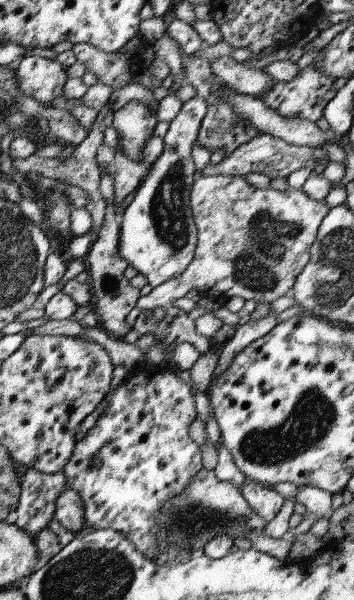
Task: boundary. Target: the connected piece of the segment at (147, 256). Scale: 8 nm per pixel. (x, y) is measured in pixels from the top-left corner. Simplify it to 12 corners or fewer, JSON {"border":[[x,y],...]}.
{"border":[[207,103],[181,105],[119,219],[119,257],[151,289],[195,255],[191,145]]}

